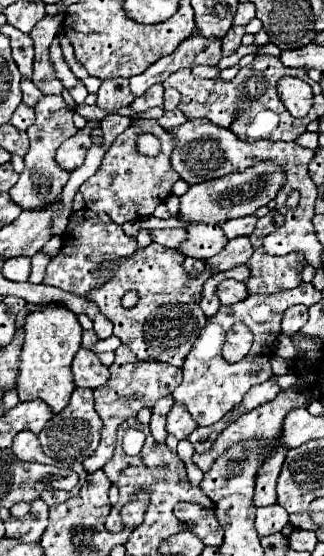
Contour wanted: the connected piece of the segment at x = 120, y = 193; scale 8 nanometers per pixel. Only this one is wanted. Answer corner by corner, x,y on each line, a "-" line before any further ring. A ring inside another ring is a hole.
137,120
123,134
117,136
109,152
105,154
99,170
81,186
85,206
93,212
105,212
113,218
115,224
125,224
129,220
141,220
151,216
153,210
171,194
173,184
177,182
177,172
169,166
169,154
173,152
175,138
157,124
157,120
-
133,130
137,134
153,134
161,140
161,152
153,158
143,156
133,146

